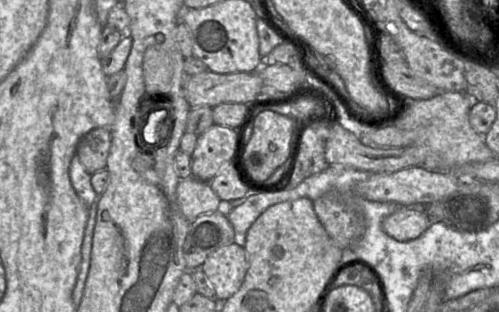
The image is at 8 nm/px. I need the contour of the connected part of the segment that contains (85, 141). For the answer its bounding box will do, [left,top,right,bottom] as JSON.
[76,128,111,174]

